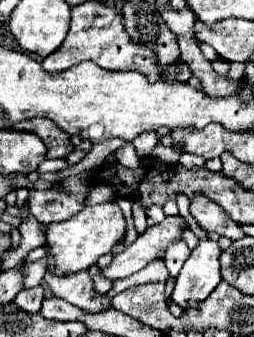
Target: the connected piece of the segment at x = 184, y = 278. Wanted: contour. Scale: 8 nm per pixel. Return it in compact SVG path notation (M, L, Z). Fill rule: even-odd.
M184 194L177 195L176 204L180 216L188 222L189 229L198 237L198 240L200 240L198 246L196 246L196 248L192 250L192 254L188 256L188 260L184 262L184 266L182 266L182 270L180 270L178 278L176 278L176 288L174 288L174 292L172 292L172 300L174 300L176 304L180 304L182 308L190 308L190 306L196 306L200 300L208 298L210 292L212 292L212 290L218 286L218 282L222 280L222 276L220 276L220 254L222 254L222 250L220 250L218 242L216 242L216 240L210 240L208 234L200 228L196 220L190 215L190 201L187 196Z

